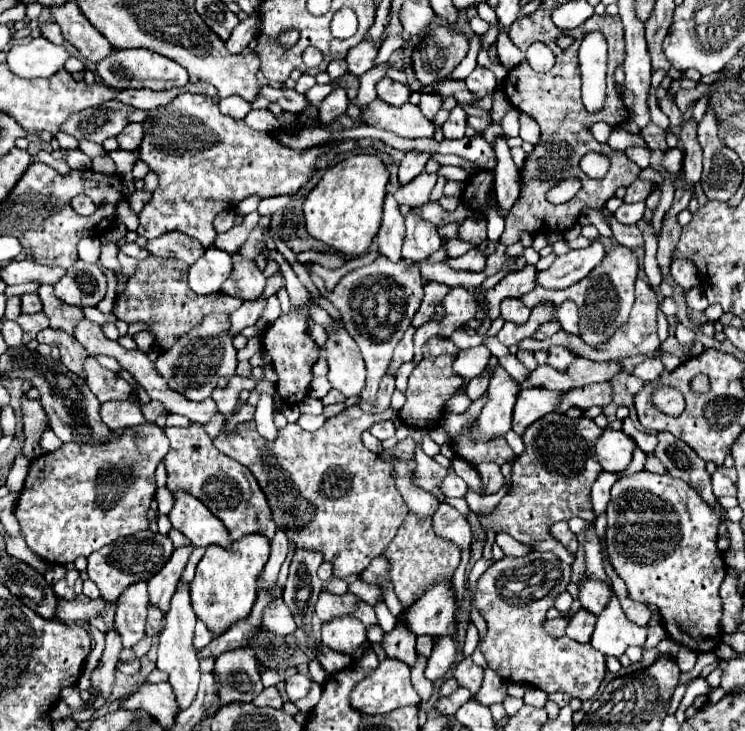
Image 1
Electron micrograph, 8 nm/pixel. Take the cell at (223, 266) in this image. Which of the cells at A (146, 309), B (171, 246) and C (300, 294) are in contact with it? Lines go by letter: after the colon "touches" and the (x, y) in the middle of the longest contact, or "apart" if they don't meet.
A: touches (201, 294)
B: touches (198, 258)
C: apart

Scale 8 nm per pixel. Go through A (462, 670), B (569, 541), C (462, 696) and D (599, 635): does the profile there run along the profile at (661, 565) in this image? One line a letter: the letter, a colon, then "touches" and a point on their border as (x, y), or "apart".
A: apart
B: apart
C: apart
D: touches (661, 615)

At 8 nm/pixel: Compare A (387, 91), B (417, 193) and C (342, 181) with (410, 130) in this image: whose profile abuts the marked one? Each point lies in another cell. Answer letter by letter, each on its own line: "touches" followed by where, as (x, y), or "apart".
A: touches (392, 104)
B: apart
C: apart

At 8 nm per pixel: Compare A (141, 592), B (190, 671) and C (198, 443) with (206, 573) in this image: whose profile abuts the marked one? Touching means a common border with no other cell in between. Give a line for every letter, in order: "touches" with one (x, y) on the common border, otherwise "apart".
A: apart
B: touches (190, 603)
C: touches (252, 534)

